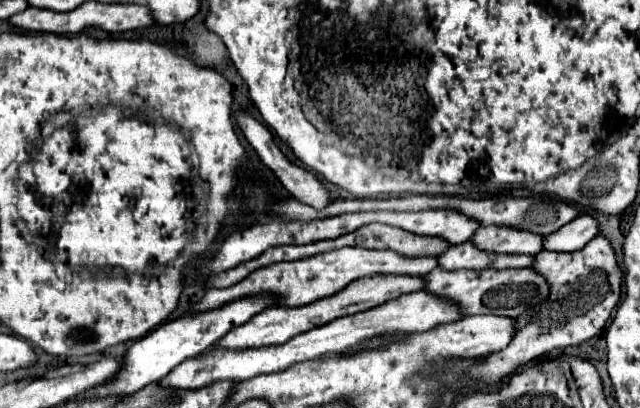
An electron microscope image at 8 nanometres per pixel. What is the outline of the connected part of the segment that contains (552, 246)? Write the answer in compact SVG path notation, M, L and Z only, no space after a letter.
M582 214L574 218L570 224L562 226L558 232L546 236L544 250L556 252L574 252L584 248L600 230L598 220L592 214Z

